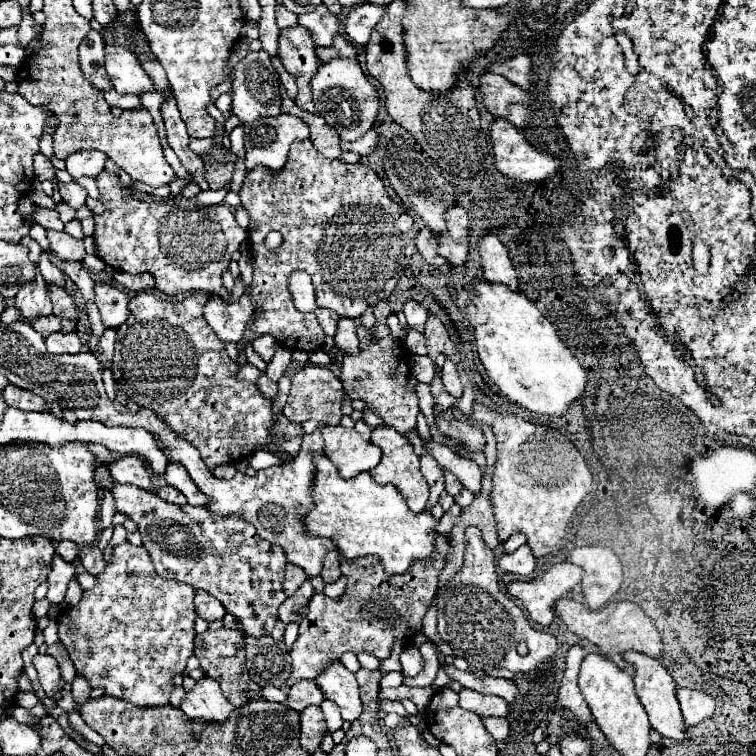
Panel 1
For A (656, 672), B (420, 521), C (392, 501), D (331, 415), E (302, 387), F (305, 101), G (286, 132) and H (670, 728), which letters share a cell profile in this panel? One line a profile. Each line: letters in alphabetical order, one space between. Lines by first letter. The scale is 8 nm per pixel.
A H
B C
D E
F
G

